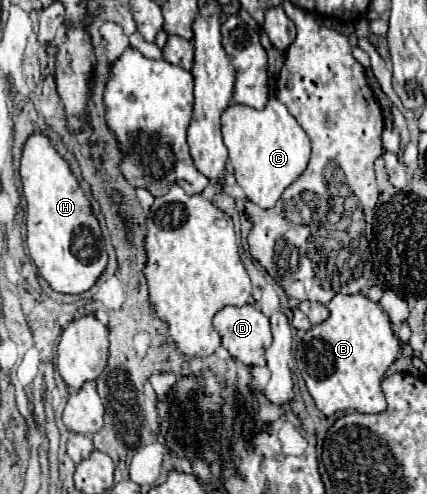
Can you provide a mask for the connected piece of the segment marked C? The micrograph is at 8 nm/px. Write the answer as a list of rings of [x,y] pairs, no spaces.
[[[269,99],[263,111],[231,103],[223,111],[221,133],[235,169],[237,185],[245,191],[247,199],[261,209],[273,207],[281,193],[295,183],[307,167],[311,153],[309,137],[279,99]]]

